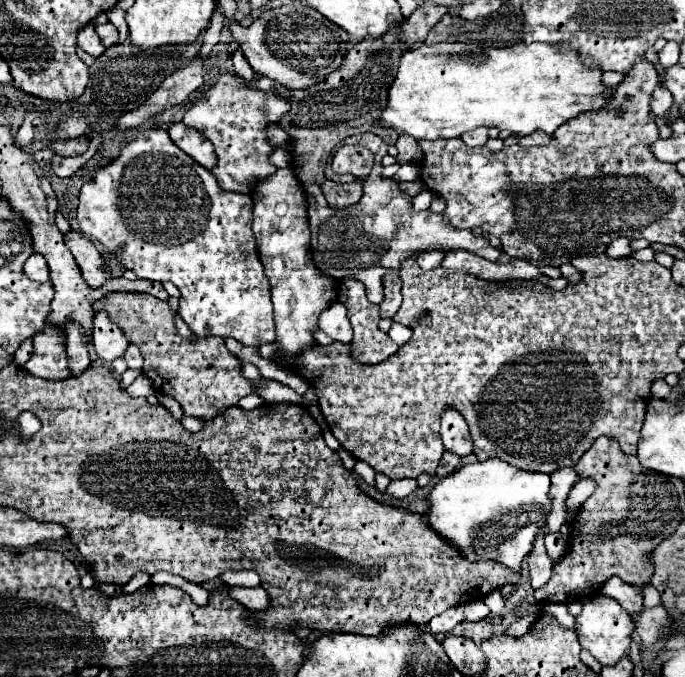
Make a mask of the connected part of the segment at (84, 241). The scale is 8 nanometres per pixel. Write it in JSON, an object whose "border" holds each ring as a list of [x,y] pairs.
{"border":[[[69,231],[69,233],[65,233],[65,245],[73,253],[73,257],[81,269],[83,281],[89,287],[101,287],[109,279],[111,273],[105,269],[105,263],[101,259],[99,251],[85,235],[81,235],[79,231]]]}

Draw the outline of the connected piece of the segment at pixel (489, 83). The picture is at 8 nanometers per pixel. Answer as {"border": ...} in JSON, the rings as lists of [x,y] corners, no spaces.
{"border":[[[421,43],[401,57],[399,75],[389,89],[389,103],[383,111],[383,125],[399,133],[409,133],[417,141],[459,137],[475,127],[497,127],[515,135],[531,135],[535,131],[553,135],[559,125],[581,113],[607,109],[609,97],[603,95],[607,89],[609,85],[603,83],[603,71],[599,71],[599,67],[585,67],[579,53],[571,51],[565,43],[517,43],[503,49],[485,47],[481,43]]]}

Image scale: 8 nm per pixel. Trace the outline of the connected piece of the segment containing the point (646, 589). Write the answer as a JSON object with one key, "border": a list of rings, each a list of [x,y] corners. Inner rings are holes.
{"border":[[[649,583],[643,585],[641,595],[643,595],[644,607],[657,607],[657,605],[661,605],[661,595],[659,595],[659,591],[655,591],[655,587],[651,587]]]}

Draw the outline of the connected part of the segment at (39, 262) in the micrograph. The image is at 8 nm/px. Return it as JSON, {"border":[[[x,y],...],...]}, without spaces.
{"border":[[[33,253],[31,259],[27,259],[25,275],[33,281],[47,281],[49,279],[49,267],[47,267],[47,261],[43,259],[43,255]]]}

